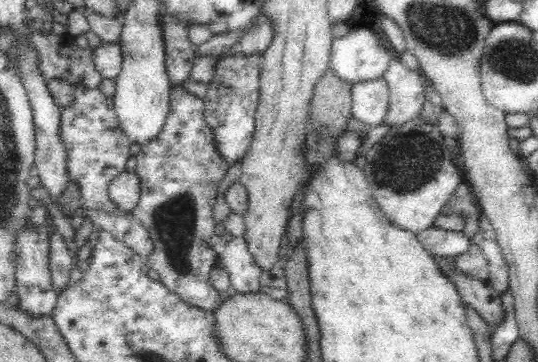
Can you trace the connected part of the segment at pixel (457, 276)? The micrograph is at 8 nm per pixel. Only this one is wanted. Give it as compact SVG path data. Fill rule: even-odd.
M432 255L437 268L457 288L459 296L465 305L471 306L490 325L496 326L503 319L503 304L501 304L500 292L486 280L473 279L464 271L455 269L451 258Z

